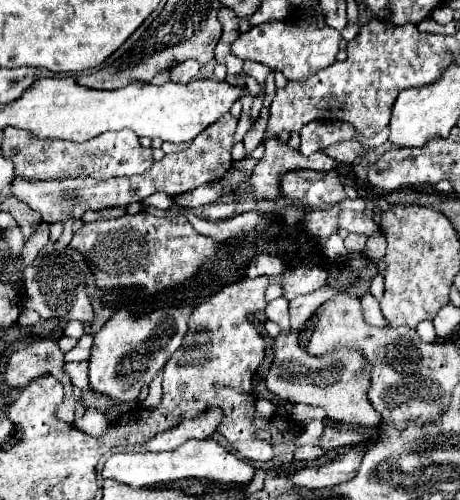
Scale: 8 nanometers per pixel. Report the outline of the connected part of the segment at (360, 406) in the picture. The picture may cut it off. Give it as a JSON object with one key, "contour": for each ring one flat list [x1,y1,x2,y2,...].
{"contour":[[304,327,282,331,274,337,274,361,266,377,266,387,286,403,324,407,332,421,354,427,378,427,380,413,376,413,366,399,366,389,370,387,370,365,360,351,340,348,322,357,312,357,306,349,296,349,296,357,292,357,292,347,300,347,298,339,302,331]]}

